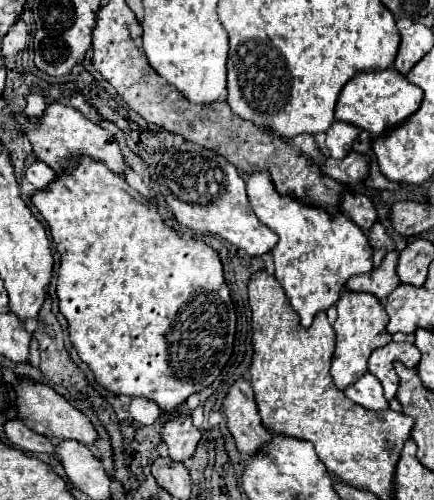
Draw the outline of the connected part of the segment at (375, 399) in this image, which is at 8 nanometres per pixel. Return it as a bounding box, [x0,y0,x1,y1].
[344,372,388,410]

